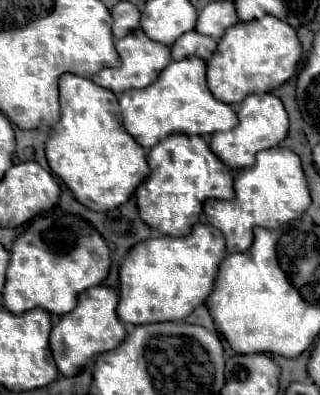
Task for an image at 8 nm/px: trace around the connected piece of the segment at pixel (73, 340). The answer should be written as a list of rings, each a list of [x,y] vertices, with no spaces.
[[[105,285],[91,287],[91,289],[83,291],[77,297],[77,307],[71,313],[63,315],[59,319],[59,323],[51,329],[49,347],[51,347],[53,359],[55,359],[57,369],[59,369],[61,375],[73,377],[95,355],[111,351],[111,349],[115,349],[115,347],[121,345],[121,341],[125,339],[125,325],[119,323],[119,319],[115,315],[115,303],[117,303],[117,299],[119,299],[119,295],[111,287],[105,287]]]

